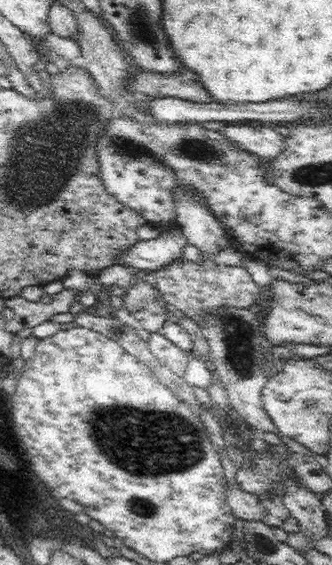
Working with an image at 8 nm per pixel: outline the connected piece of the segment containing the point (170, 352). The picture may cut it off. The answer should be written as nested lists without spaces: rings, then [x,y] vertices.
[[[150,333],[148,346],[157,360],[174,374],[184,377],[188,353],[158,333]]]

